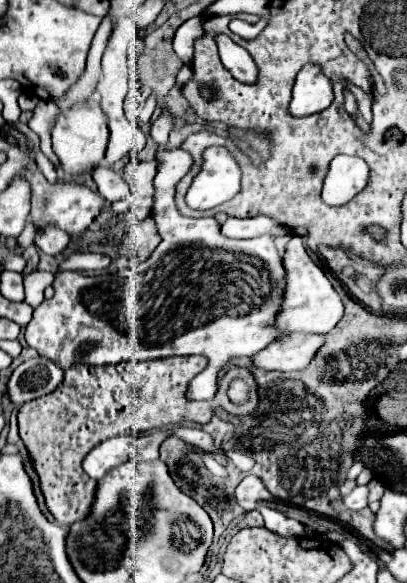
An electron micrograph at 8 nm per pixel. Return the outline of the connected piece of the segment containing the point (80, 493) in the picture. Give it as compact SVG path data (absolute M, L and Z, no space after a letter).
M200 355L171 356L171 358L159 358L159 360L147 360L147 362L121 362L121 364L107 364L107 366L85 366L85 364L73 364L71 368L65 370L65 378L57 390L53 390L47 396L41 396L37 400L25 402L19 408L19 434L23 444L27 446L35 470L41 480L41 490L47 502L49 512L55 516L55 520L61 526L69 526L73 522L85 520L91 512L95 492L97 492L97 480L91 480L81 462L83 458L103 440L119 436L119 434L137 434L137 432L147 432L153 428L163 428L169 424L181 424L183 420L195 422L195 424L207 424L211 416L217 410L225 410L231 416L241 416L241 414L251 414L257 410L257 402L249 402L247 406L235 406L227 398L227 386L235 376L249 376L249 370L241 366L229 366L227 374L221 376L219 382L219 392L215 398L209 402L189 402L185 398L185 390L189 380L193 380L205 366L208 359Z

